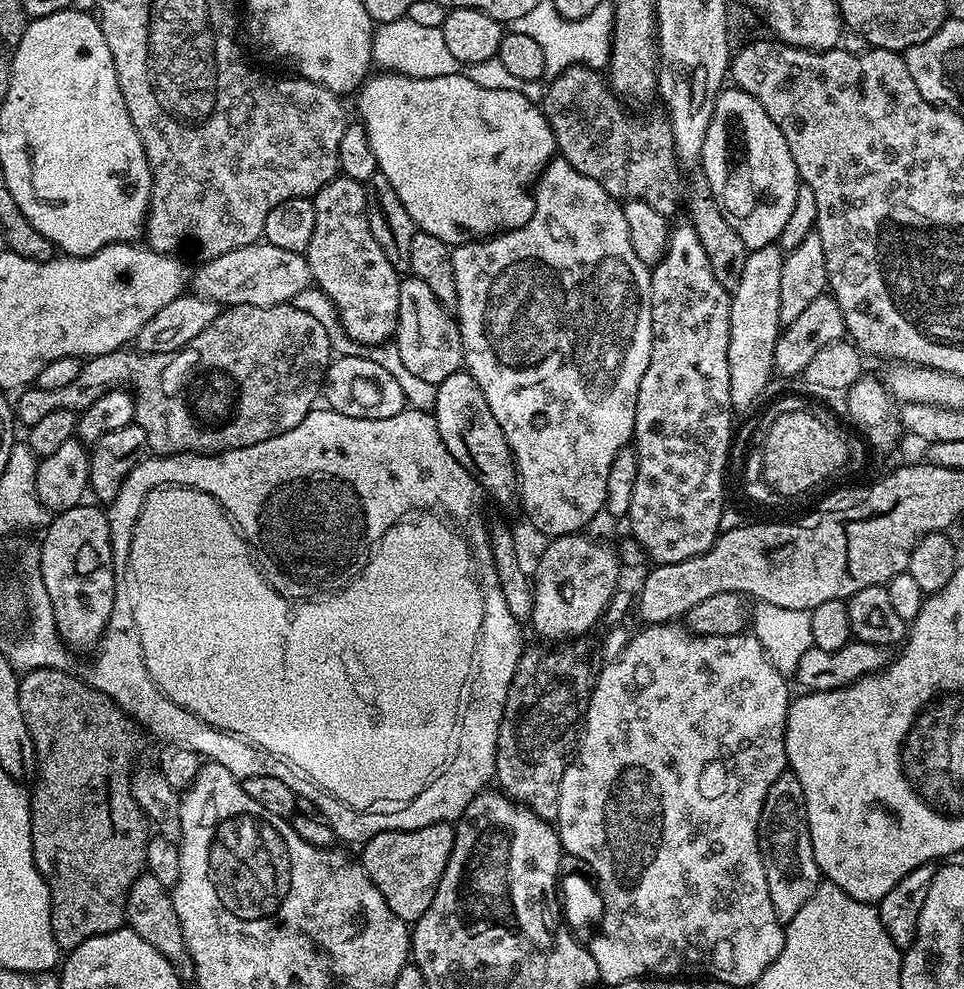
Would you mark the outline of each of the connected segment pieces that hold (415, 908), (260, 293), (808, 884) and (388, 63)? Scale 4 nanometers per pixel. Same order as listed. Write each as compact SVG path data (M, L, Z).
M452 824L422 826L422 830L402 830L401 832L383 832L374 834L362 845L362 854L358 859L366 874L378 886L386 906L398 914L405 922L414 922L426 914L426 906L434 902L438 882L446 870L450 850L454 846L455 827Z
M257 242L230 250L213 260L205 260L190 276L190 288L195 295L213 300L221 306L278 306L295 301L302 290L313 287L312 271L305 253L282 250L267 242Z
M790 770L774 778L774 786L766 790L766 798L762 802L762 814L758 818L758 846L762 866L766 870L766 886L770 890L770 902L774 906L774 914L780 923L786 926L792 921L794 914L798 914L798 910L806 906L806 902L822 882L820 867L816 865L810 842L802 786Z
M407 18L386 22L379 25L372 34L372 63L380 70L395 70L404 76L414 78L438 78L449 76L455 72L470 78L470 82L478 82L478 86L486 86L486 90L518 90L518 94L526 94L526 98L540 102L544 99L545 85L539 80L514 78L502 66L499 58L478 62L477 64L461 64L450 54L446 47L446 38L442 38L440 29L434 26L423 26L419 22L410 22Z

